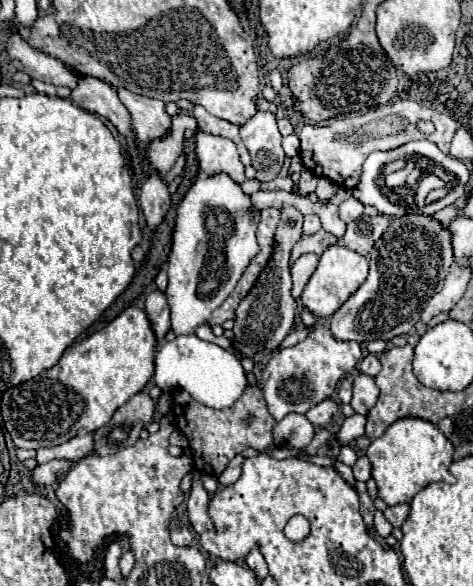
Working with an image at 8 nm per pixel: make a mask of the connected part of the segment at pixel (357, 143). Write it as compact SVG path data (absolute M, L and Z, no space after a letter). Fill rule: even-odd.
M398 100L394 104L374 108L366 114L338 116L338 118L334 118L334 126L332 124L326 124L326 126L304 124L299 134L300 156L302 156L304 166L310 168L316 176L326 176L332 182L336 182L338 186L354 188L360 182L362 162L366 160L366 156L370 152L392 150L392 148L398 148L407 142L426 138L426 140L434 142L446 154L454 132L456 132L456 122L448 114L434 112L418 102L412 102L412 100ZM420 118L432 120L436 124L436 132L432 136L424 136L414 128L416 120L420 120Z

